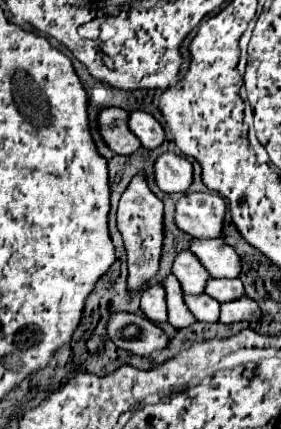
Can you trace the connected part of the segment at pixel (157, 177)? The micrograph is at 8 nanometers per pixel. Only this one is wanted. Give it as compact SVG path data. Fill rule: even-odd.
M162 153L154 161L154 181L164 193L184 193L192 183L192 165L176 153Z

